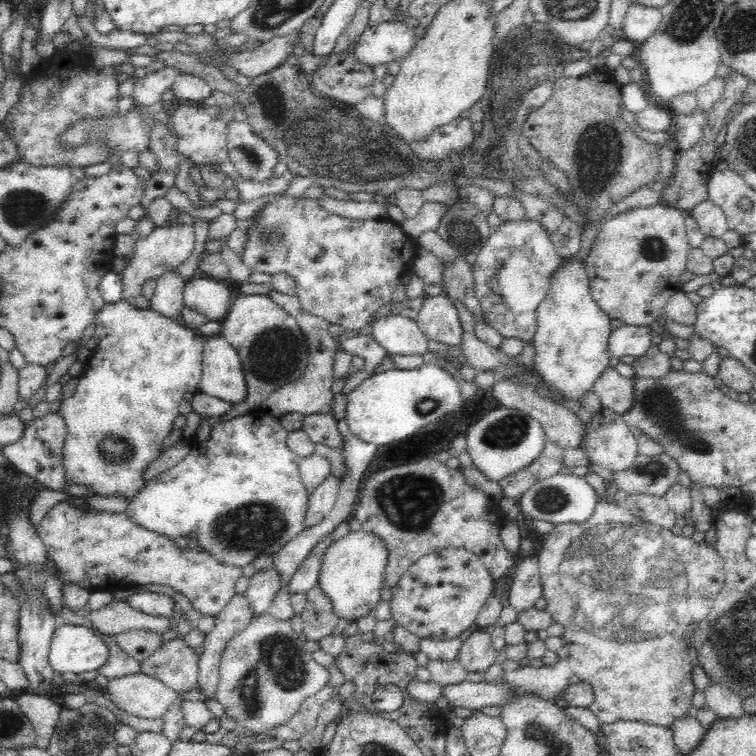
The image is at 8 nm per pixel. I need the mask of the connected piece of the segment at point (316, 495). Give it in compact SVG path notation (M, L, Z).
M331 474L309 495L304 528L313 527L314 524L324 520L324 517L333 509L338 488L340 488L340 479Z

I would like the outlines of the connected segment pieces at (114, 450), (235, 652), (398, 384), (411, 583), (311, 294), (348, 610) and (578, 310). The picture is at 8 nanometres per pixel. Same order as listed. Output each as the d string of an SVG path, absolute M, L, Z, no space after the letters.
M124 299L105 303L94 317L93 324L100 345L92 350L84 370L78 376L76 391L62 402L59 411L68 430L62 459L66 483L86 486L90 496L122 495L129 503L150 482L144 477L144 470L162 454L162 442L170 434L174 420L180 415L184 390L194 394L193 411L208 419L225 416L233 404L199 392L205 342L199 331L152 309L136 308Z
M269 612L254 615L250 625L245 630L238 632L234 638L231 638L228 641L226 648L224 648L224 652L222 652L222 658L220 660L220 676L215 699L222 704L224 712L228 714L228 716L231 716L236 721L236 724L243 726L252 734L266 734L266 732L268 732L271 728L288 722L298 712L298 709L301 707L301 704L304 700L306 700L306 698L316 694L318 690L321 690L324 686L326 686L326 684L328 684L330 680L330 671L328 671L328 667L320 665L316 662L316 660L314 660L311 652L303 650L301 645L302 641L303 638L299 637L294 633L294 630L292 630L290 622L278 621Z
M438 361L424 363L419 368L406 370L388 370L366 378L348 395L346 423L354 435L363 441L382 446L395 440L402 440L416 434L420 428L444 418L447 414L456 413L463 405L460 390L461 381L445 365Z
M448 547L421 556L398 579L391 588L389 607L394 623L404 627L408 632L429 638L430 640L451 640L459 638L461 633L475 624L480 609L486 604L486 598L494 590L494 582L486 565L478 556L464 548Z
M283 194L280 197L276 197L274 201L267 203L260 211L256 212L255 216L250 218L250 226L246 229L246 242L241 256L243 263L250 268L251 272L266 272L271 275L278 273L288 273L288 275L294 277L297 282L296 294L299 297L301 308L314 316L319 316L328 320L330 323L336 323L343 326L344 330L359 330L363 326L366 326L369 319L373 314L384 304L388 304L391 301L390 296L394 290L396 290L396 284L401 282L402 278L410 270L410 266L414 258L416 258L416 250L420 246L416 237L410 237L404 232L404 229L400 224L397 224L390 218L378 218L368 220L354 220L350 218L344 218L337 214L330 214L327 210L324 210L316 199L305 198L302 196L292 197L290 195Z
M350 531L326 550L318 574L320 589L330 597L334 615L341 619L341 626L358 622L381 602L380 590L384 586L384 568L388 560L388 547L380 536L372 532Z
M566 257L551 276L551 287L546 298L539 304L537 310L537 327L533 339L536 357L530 370L535 376L540 376L547 383L549 390L555 390L563 396L563 400L573 400L578 403L580 398L593 390L598 378L609 368L609 336L612 334L611 316L606 314L593 299L589 289L588 275L585 263L580 259Z

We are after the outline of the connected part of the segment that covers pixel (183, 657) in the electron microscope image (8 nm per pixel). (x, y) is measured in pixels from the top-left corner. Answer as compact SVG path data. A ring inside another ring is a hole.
M184 639L167 640L141 662L141 672L162 681L179 694L193 695L199 656Z

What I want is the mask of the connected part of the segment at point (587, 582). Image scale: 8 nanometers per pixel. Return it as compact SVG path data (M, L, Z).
M599 498L594 506L594 512L584 522L556 524L553 531L544 535L541 550L537 553L539 559L540 580L542 581L542 596L546 600L545 611L552 615L552 619L564 628L564 635L560 638L563 646L570 648L568 668L576 674L580 681L590 684L594 691L594 702L589 709L597 716L600 726L621 720L637 720L654 723L658 726L670 727L678 718L684 718L690 712L692 697L696 687L692 681L692 660L690 659L690 644L683 634L695 627L696 622L707 616L712 608L716 595L720 592L725 581L724 559L714 546L705 542L695 542L684 535L673 534L670 529L662 528L651 522L634 516L623 505L610 504Z

